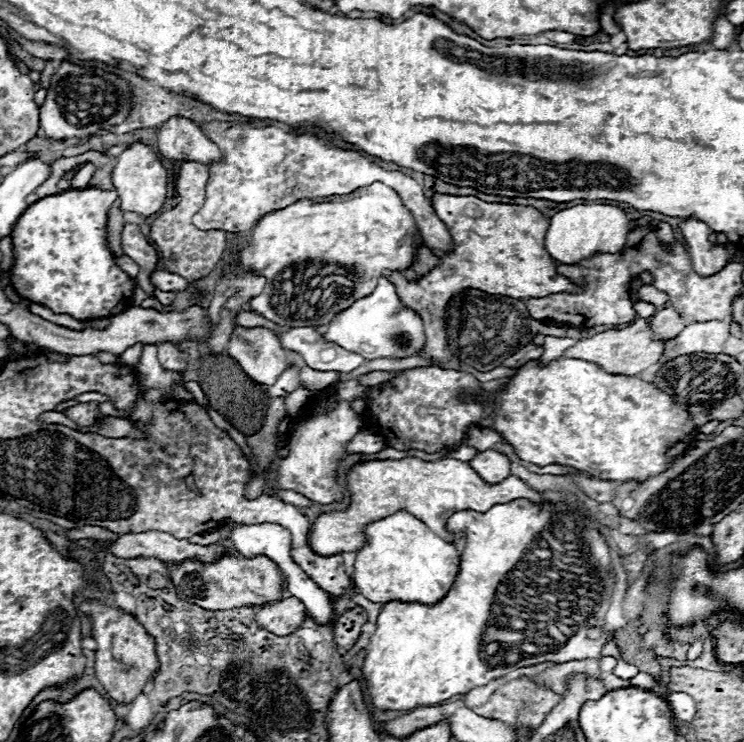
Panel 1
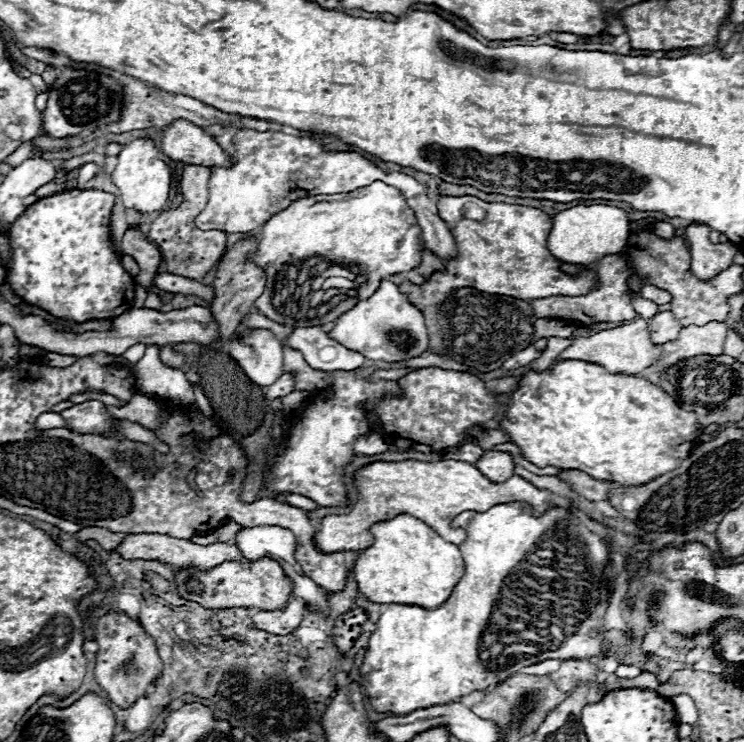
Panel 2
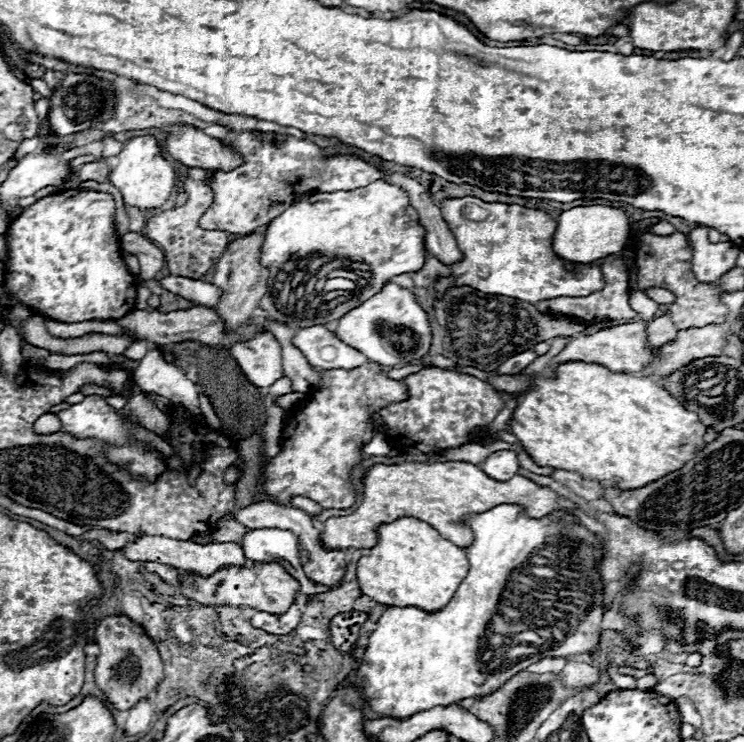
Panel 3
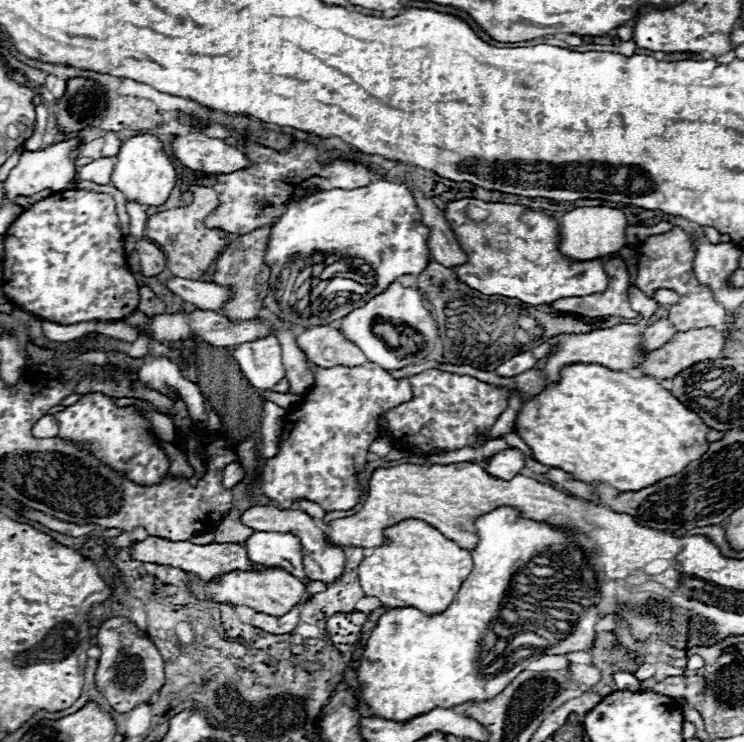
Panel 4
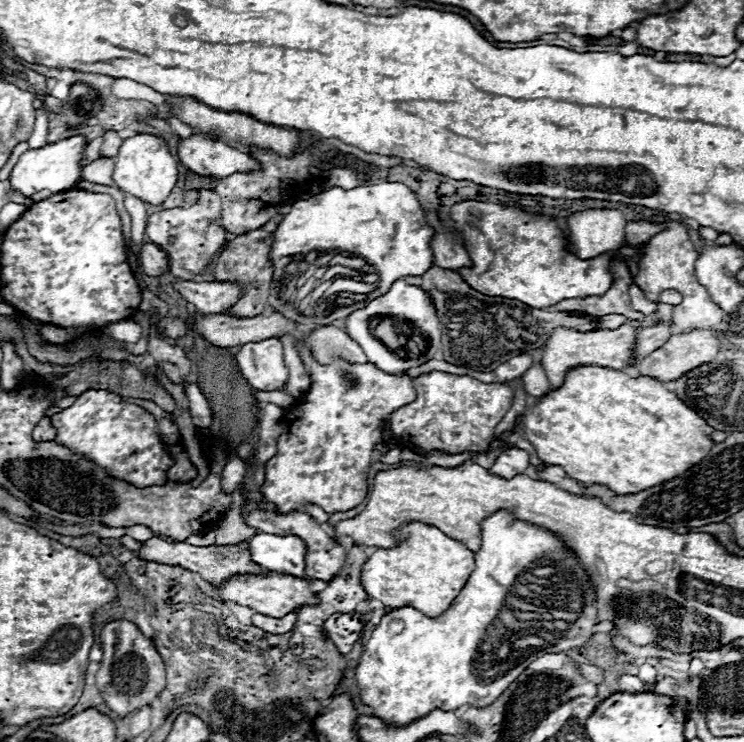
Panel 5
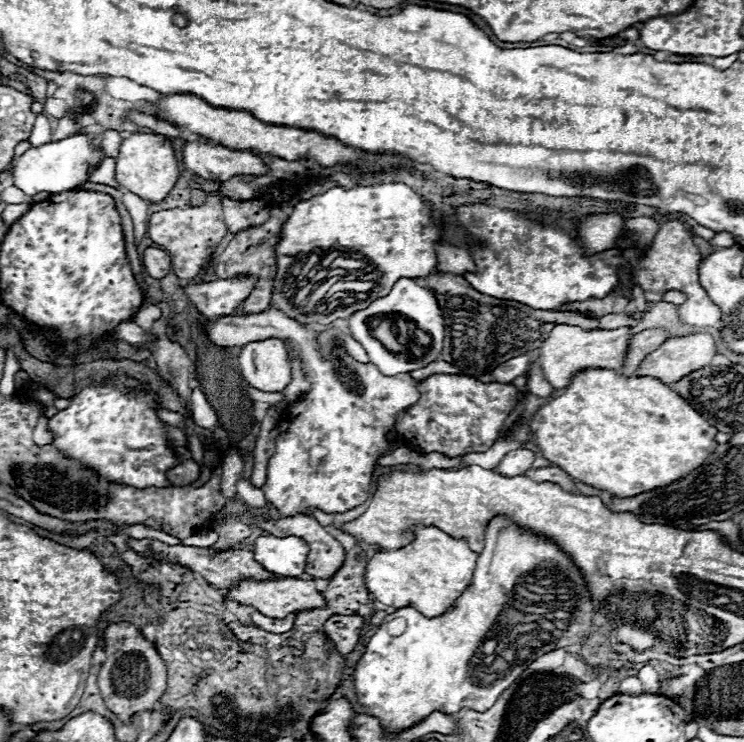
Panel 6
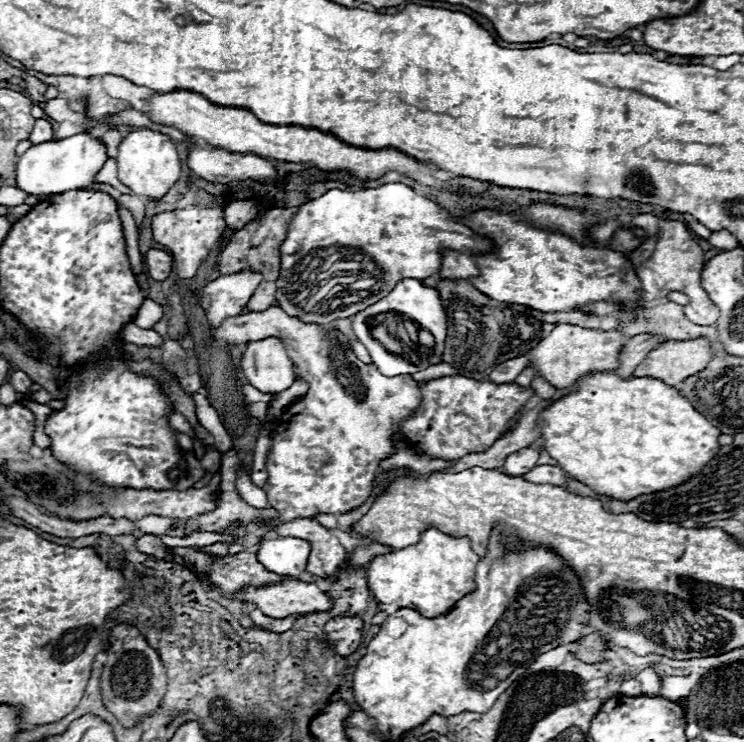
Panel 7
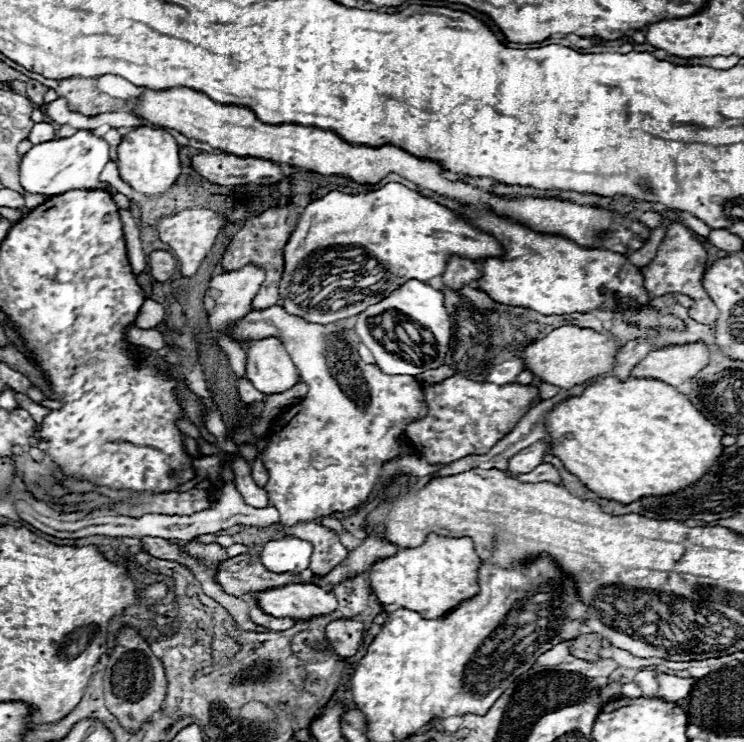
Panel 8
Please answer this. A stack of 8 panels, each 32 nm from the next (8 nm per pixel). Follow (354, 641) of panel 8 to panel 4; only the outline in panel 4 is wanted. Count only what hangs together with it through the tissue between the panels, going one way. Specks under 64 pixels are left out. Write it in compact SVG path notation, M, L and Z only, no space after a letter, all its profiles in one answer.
M338 612L328 618L326 630L330 634L330 640L342 654L350 652L352 646L360 640L360 630L366 620L368 620L368 614L364 612L348 612L348 614Z

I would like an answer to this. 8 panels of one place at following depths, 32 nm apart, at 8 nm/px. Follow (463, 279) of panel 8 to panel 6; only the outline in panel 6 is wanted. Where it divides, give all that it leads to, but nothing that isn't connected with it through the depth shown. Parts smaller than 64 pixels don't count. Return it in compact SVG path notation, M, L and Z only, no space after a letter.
M440 242L436 246L436 252L438 252L438 270L456 276L464 276L466 272L476 272L476 264L468 254L468 250Z

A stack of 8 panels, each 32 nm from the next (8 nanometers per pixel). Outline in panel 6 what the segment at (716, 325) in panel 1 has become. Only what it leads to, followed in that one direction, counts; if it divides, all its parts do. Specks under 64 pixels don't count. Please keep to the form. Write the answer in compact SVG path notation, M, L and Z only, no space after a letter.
M694 334L670 338L660 348L650 352L636 368L636 376L652 376L664 384L674 384L684 376L700 370L716 356L716 342L710 334Z

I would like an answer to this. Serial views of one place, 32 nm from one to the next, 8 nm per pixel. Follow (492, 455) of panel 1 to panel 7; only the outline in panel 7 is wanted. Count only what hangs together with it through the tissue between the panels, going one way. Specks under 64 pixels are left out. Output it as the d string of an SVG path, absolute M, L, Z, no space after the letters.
M534 444L534 446L528 446L524 450L510 454L504 462L502 472L508 476L522 476L522 474L530 472L530 468L534 468L538 462L540 452L542 452L542 444Z

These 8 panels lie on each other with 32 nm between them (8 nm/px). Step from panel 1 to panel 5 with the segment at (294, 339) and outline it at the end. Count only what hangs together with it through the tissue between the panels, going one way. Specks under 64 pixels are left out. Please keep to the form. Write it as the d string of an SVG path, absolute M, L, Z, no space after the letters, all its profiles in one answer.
M324 326L314 330L308 338L308 344L320 364L330 364L336 358L346 358L356 364L368 362L360 344L350 340L348 334L344 334L340 328L334 326Z

